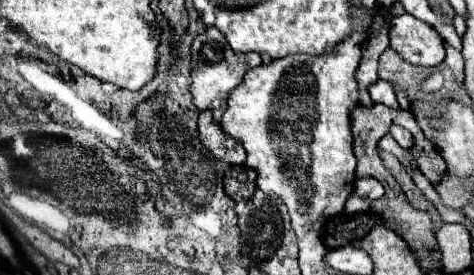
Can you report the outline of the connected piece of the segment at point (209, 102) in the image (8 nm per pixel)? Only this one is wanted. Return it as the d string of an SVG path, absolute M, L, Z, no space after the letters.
M213 26L205 28L205 32L193 40L193 58L191 58L191 88L189 88L189 92L193 96L193 104L195 104L197 112L211 110L213 122L221 122L227 94L243 82L243 76L251 66L259 66L259 64L261 64L261 56L257 52L237 54L231 50L231 46L227 44L227 40L223 38L223 34L217 28L213 28Z

